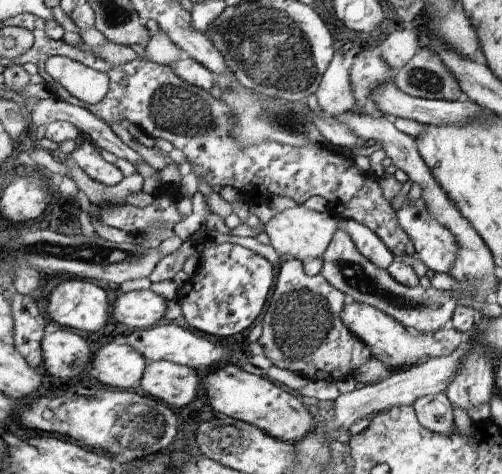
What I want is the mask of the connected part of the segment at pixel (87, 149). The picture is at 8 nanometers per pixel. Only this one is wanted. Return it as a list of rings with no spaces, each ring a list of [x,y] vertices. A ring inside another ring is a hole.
[[[93,142],[78,144],[70,156],[74,164],[80,166],[91,180],[96,180],[103,186],[118,185],[125,178],[115,164],[109,164],[102,158],[100,149]]]

